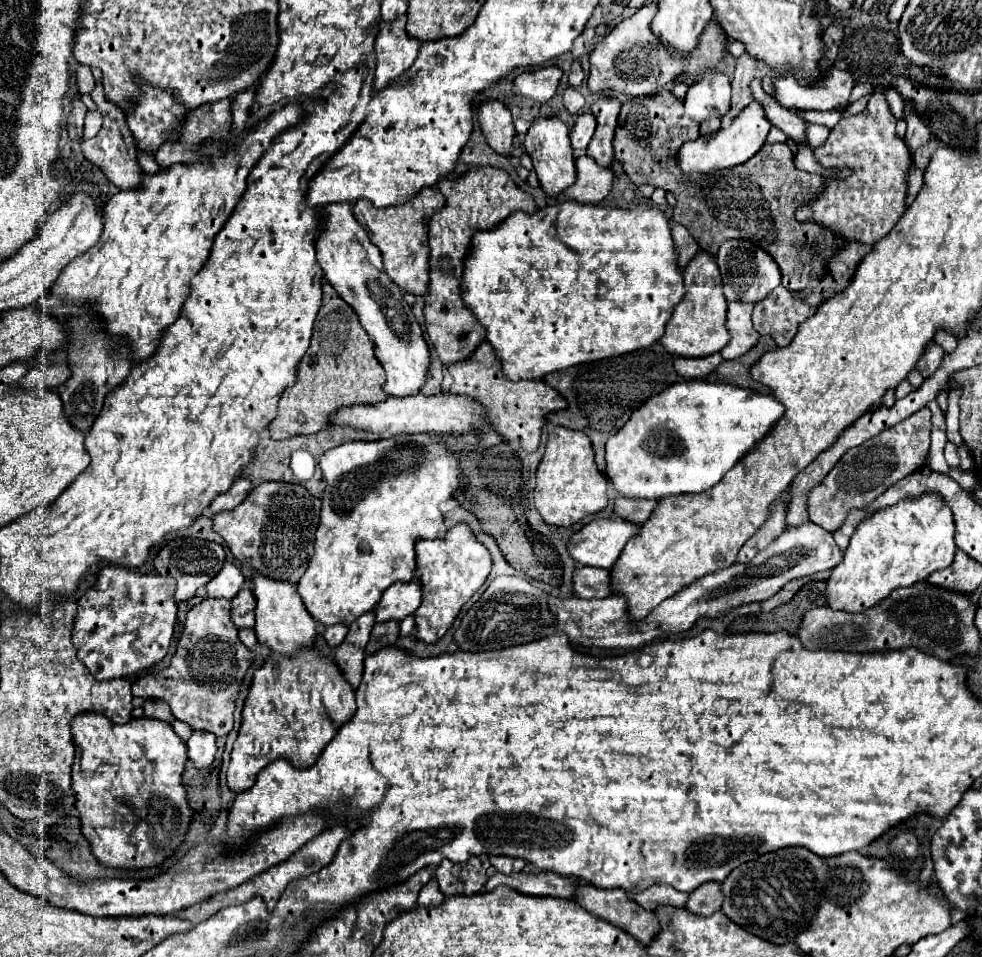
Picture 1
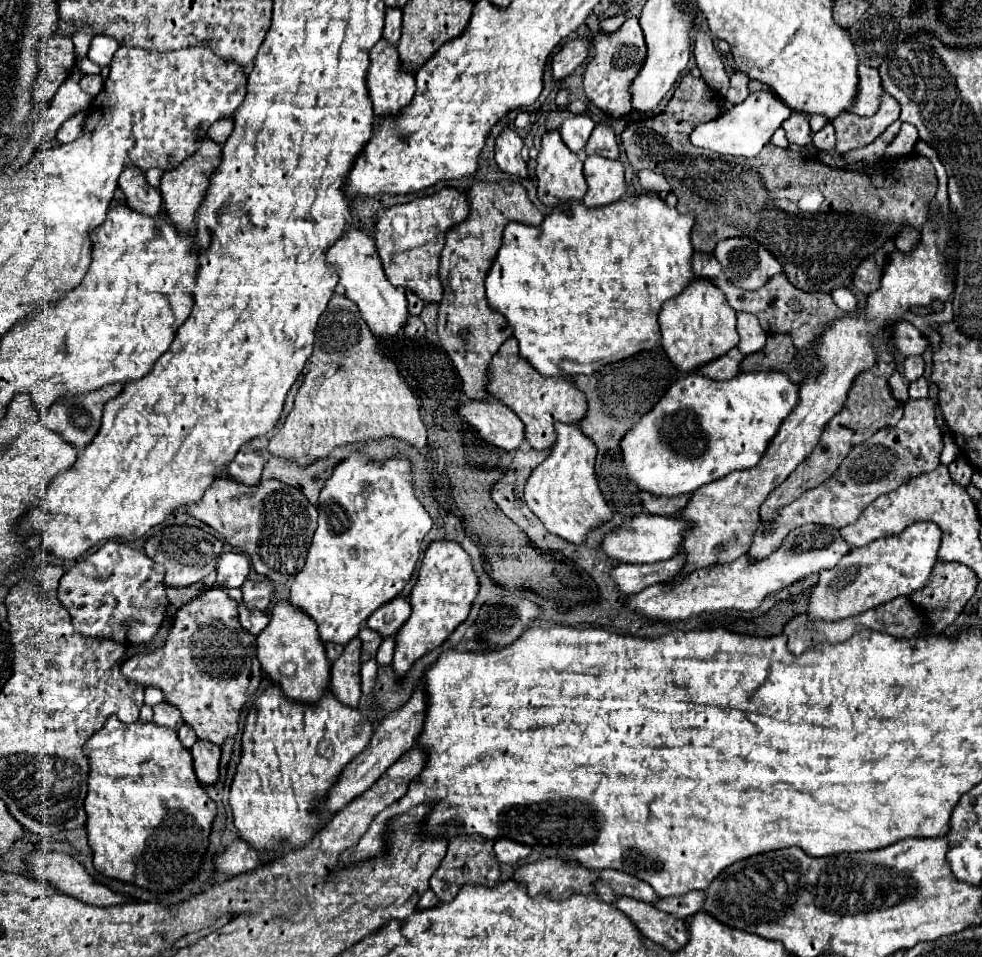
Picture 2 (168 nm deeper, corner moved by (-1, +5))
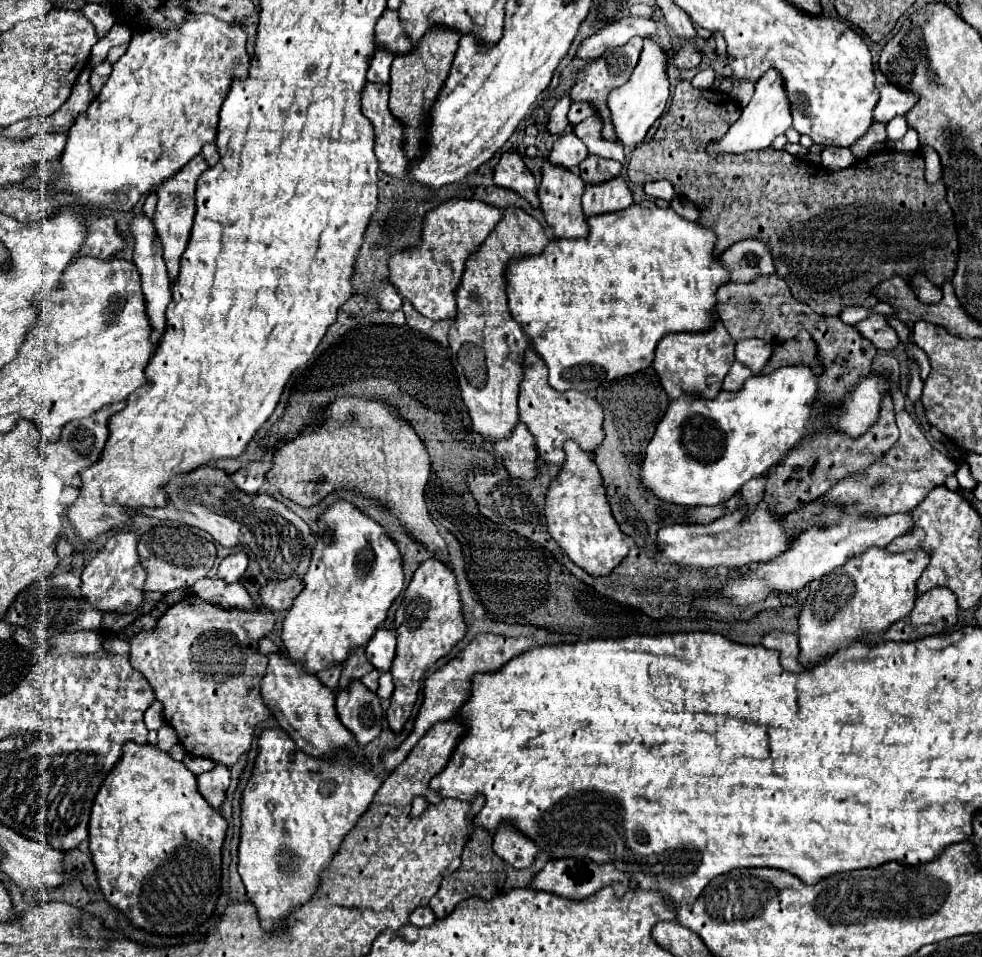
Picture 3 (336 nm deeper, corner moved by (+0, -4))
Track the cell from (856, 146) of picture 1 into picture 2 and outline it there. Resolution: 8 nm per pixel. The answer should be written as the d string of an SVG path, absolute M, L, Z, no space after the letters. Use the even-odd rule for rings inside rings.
M885 93L881 97L881 109L873 117L859 117L855 113L843 113L833 121L837 131L837 151L851 151L873 143L893 121L897 121L901 109L893 97Z

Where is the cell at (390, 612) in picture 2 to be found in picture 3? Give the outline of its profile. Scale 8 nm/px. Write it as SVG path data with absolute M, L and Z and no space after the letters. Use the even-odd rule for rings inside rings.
M380 628L366 644L366 656L376 670L390 670L396 650L396 632Z

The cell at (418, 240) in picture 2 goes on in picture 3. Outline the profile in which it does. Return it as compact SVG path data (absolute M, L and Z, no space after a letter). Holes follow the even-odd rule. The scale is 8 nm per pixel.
M452 198L424 216L424 228L420 242L414 248L392 252L388 258L388 280L396 286L398 294L408 298L412 306L430 320L448 320L456 316L454 290L460 284L466 258L478 250L478 246L492 232L500 220L498 208L492 208L480 200Z

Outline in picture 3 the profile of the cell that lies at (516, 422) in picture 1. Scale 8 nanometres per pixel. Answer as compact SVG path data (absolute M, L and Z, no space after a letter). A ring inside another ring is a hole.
M526 350L522 370L524 370L524 378L520 382L518 412L520 412L520 422L524 422L534 436L538 458L542 462L560 466L564 462L562 442L568 438L576 440L580 444L580 448L584 448L586 452L596 450L596 446L604 438L604 432L602 432L604 414L602 414L602 408L596 404L594 396L590 396L588 392L572 392L572 390L558 392L558 390L554 390L548 384L546 366L544 366L542 358L538 358L538 354L534 354L534 350Z

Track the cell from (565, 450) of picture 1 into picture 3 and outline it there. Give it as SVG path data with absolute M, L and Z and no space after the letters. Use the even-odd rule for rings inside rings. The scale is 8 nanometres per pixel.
M574 440L564 442L564 452L566 460L560 466L556 478L552 478L544 496L544 518L548 534L560 544L560 548L570 556L570 560L584 568L588 574L610 574L610 570L618 566L620 560L628 554L628 546L622 540L624 532L612 518L602 486L602 476L592 456L584 452Z

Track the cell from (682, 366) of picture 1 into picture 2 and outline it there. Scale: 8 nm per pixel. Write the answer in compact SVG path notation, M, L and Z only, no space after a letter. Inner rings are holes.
M731 349L727 355L715 359L709 365L703 365L697 373L707 375L707 377L717 379L717 381L727 381L727 379L733 379L741 373L741 367L739 367L741 361L743 361L743 355L739 353L739 349Z

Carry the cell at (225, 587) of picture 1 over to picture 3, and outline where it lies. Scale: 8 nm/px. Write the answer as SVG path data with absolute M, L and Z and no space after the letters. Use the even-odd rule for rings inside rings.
M240 550L240 552L232 554L232 556L226 556L220 562L218 578L224 580L224 582L238 582L242 578L246 566L248 566L248 556L246 556L246 552Z

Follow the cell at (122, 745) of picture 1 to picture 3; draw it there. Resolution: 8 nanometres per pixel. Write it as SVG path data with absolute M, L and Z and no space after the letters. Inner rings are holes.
M124 742L124 754L120 756L120 760L116 762L116 766L108 772L108 778L104 778L104 784L100 786L96 800L92 804L92 814L90 814L90 852L92 852L92 862L96 868L96 876L98 876L98 884L102 888L102 894L106 896L106 900L120 908L124 912L124 916L136 924L138 928L144 928L148 932L158 932L158 934L186 934L192 932L198 924L202 924L214 910L216 898L220 894L220 866L222 866L222 856L220 856L220 848L226 836L226 820L216 814L210 804L198 794L198 786L196 786L196 776L178 760L170 758L168 752L160 750L160 746L156 744L136 744L136 742Z

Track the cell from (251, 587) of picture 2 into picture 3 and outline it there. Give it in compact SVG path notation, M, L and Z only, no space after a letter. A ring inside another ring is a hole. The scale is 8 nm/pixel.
M302 578L272 580L260 588L260 600L262 600L262 606L266 606L268 610L280 612L292 606L292 600L300 590L302 590Z

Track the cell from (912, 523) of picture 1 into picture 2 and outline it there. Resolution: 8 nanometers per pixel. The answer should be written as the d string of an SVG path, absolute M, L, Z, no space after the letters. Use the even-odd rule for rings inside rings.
M917 523L897 537L883 537L865 547L855 547L833 569L819 571L819 583L813 587L809 599L809 619L841 621L869 609L875 609L899 595L911 595L921 589L937 563L937 549L941 543L941 529L933 523Z

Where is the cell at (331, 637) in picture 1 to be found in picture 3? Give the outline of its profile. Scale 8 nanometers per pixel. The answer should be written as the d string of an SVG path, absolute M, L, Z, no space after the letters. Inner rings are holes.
M330 666L328 670L322 670L322 672L318 674L318 678L320 678L326 686L336 688L336 686L338 686L338 678L340 678L340 672L342 672L342 666Z

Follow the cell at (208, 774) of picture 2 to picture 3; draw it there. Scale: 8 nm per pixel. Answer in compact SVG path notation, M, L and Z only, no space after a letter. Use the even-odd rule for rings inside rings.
M216 764L212 770L198 774L198 790L204 796L204 800L212 806L212 808L220 808L220 804L224 802L228 784L230 784L230 772L224 764Z

